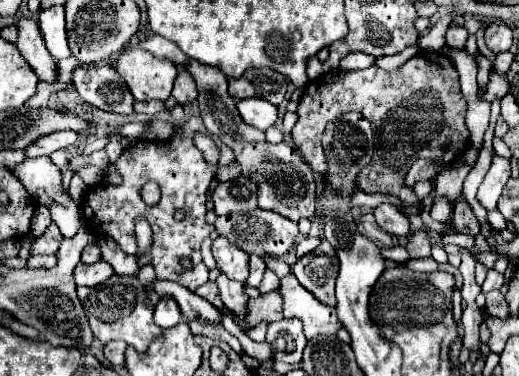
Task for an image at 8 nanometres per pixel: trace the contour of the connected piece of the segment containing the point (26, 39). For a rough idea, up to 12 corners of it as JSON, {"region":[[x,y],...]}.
{"region":[[18,19],[16,45],[42,81],[56,79],[56,63],[38,21]]}

